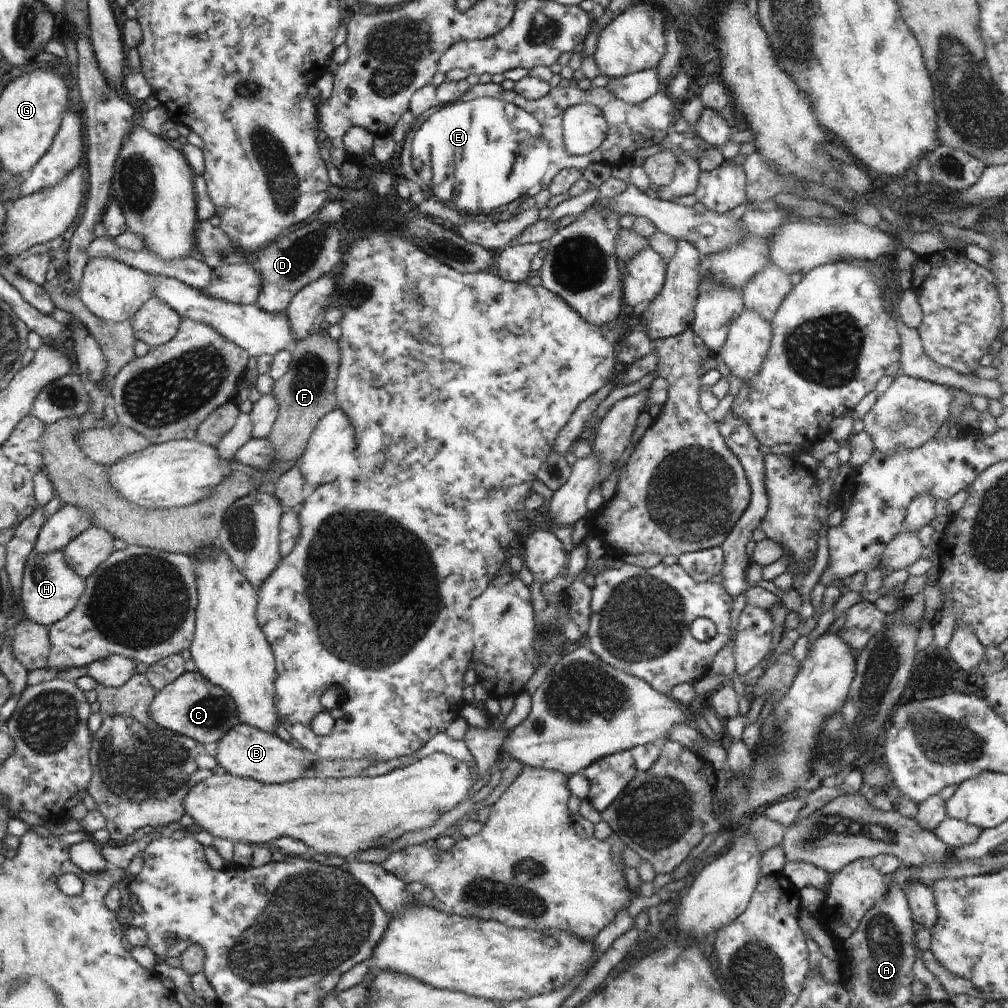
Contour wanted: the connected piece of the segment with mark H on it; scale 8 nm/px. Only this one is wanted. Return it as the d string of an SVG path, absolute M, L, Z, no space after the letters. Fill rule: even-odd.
M62 549L41 555L30 553L26 559L22 586L21 604L24 616L39 625L48 626L62 620L76 606L82 596L86 579L67 563Z

